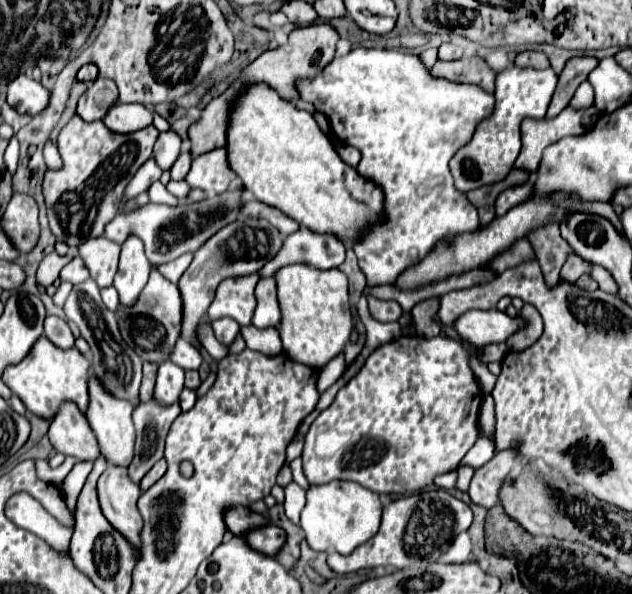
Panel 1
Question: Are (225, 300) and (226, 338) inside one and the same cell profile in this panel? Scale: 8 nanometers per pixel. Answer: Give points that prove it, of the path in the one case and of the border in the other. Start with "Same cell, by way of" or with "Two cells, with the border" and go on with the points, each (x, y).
Two cells, with the border (209, 322), (215, 321), (216, 319), (221, 319), (222, 317), (231, 317), (232, 319), (234, 319), (234, 321), (237, 321), (241, 326)

